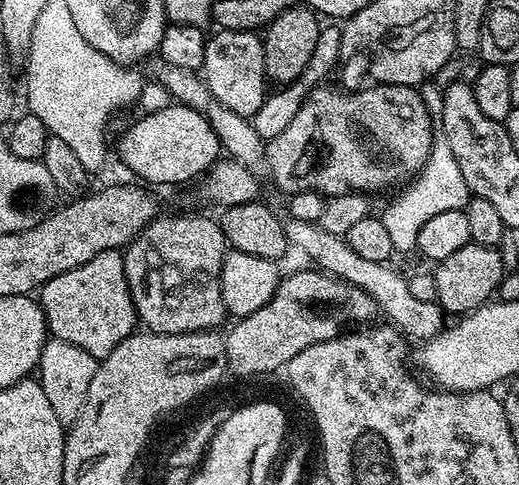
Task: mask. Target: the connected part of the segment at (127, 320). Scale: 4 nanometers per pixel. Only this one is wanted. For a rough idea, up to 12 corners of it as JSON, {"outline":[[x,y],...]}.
{"outline":[[119,250],[41,286],[51,338],[95,359],[136,332]]}

